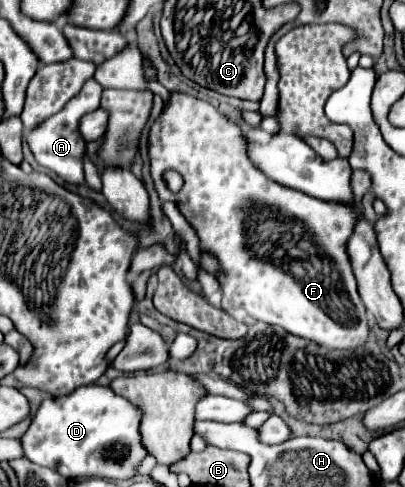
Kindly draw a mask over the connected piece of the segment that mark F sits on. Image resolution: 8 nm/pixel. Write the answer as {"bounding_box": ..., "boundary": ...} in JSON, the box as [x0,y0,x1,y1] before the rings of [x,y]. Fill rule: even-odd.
{"bounding_box":[147,91,371,349],"boundary":[[[179,91],[171,93],[161,115],[151,125],[147,145],[151,177],[159,199],[171,199],[177,203],[183,217],[195,229],[201,251],[211,253],[219,261],[217,281],[223,295],[223,310],[236,318],[236,307],[241,307],[257,321],[279,325],[293,335],[313,339],[313,343],[321,343],[321,347],[329,349],[357,347],[367,339],[367,315],[357,295],[357,281],[353,279],[349,257],[345,255],[345,239],[349,239],[353,223],[361,215],[359,207],[363,193],[371,189],[369,175],[353,171],[353,193],[357,195],[353,207],[325,203],[297,189],[283,187],[253,165],[247,155],[245,131],[237,123],[229,121],[211,103]],[[167,169],[175,169],[183,175],[185,185],[179,193],[171,193],[165,187],[163,173]]]}

